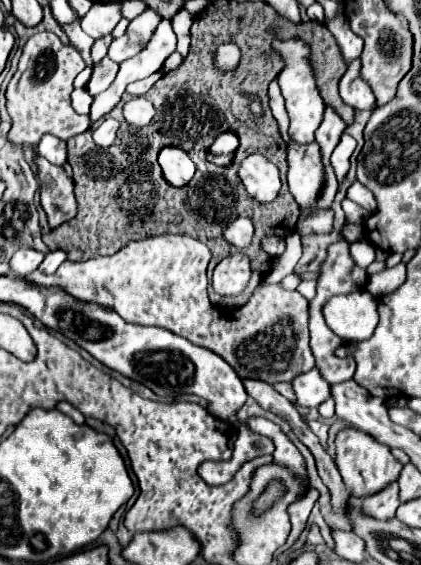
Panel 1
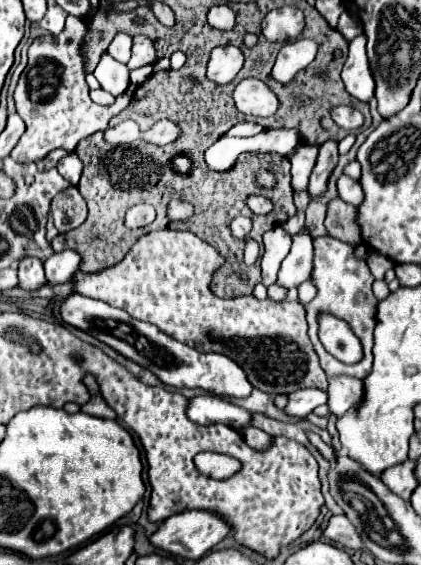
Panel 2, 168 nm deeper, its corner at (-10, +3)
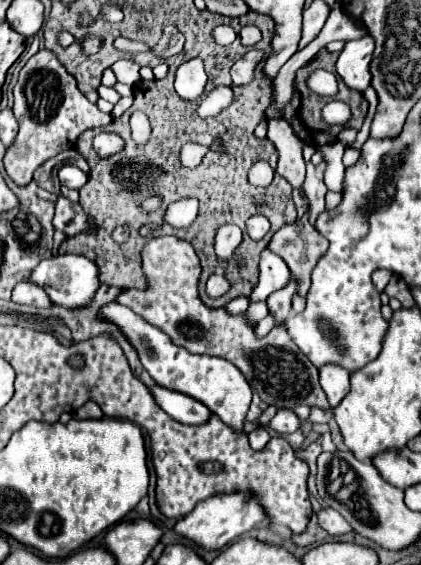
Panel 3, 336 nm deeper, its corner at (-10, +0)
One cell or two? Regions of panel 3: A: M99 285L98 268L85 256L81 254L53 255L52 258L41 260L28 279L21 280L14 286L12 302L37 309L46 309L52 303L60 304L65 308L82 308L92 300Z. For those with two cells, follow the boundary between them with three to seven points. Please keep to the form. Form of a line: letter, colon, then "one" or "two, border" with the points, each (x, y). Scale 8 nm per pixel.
A: two, border (29, 279), (37, 283), (44, 290), (51, 303)

